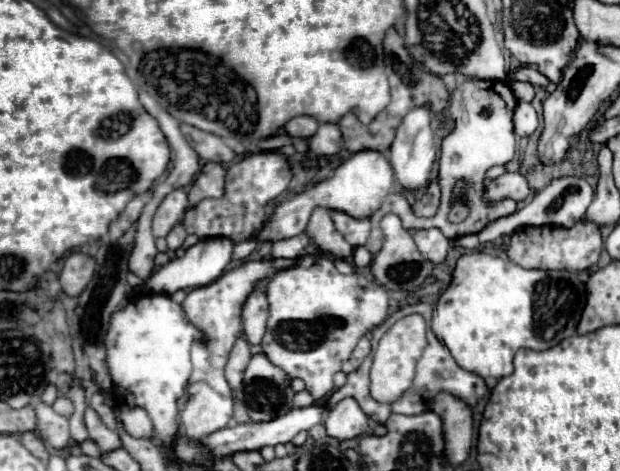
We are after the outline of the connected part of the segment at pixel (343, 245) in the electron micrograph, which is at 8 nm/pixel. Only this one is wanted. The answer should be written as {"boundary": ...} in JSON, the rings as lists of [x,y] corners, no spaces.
{"boundary":[[[324,207],[314,209],[306,233],[324,253],[330,253],[338,259],[350,259],[354,255],[354,247],[344,239],[342,233],[336,231],[334,221],[330,219],[328,209]]]}

